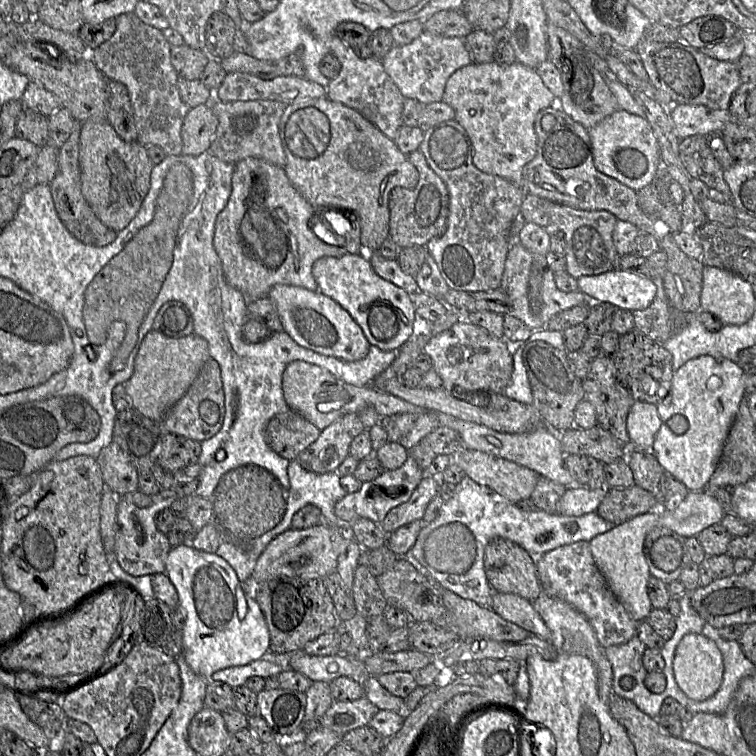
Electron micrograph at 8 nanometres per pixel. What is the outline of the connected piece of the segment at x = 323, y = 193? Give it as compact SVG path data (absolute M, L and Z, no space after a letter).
M327 96L308 99L303 102L286 105L279 123L281 142L286 155L284 171L291 184L302 194L302 196L314 207L314 213L323 210L349 210L357 213L357 223L360 223L360 237L363 249L366 252L378 251L383 242L389 238L389 194L394 187L413 189L419 181L417 168L409 161L408 156L402 153L394 140L388 138L373 123L364 118L356 110L341 103L330 100Z

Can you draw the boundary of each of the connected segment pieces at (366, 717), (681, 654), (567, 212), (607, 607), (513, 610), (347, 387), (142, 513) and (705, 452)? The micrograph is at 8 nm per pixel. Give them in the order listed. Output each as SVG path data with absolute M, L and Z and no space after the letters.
M366 696L354 701L333 701L318 720L318 726L343 736L355 728L369 726L378 711L379 709Z
M688 633L677 645L673 659L673 672L677 685L685 695L695 701L704 701L719 689L723 678L723 659L716 643L701 633Z
M526 194L520 216L525 222L541 226L549 235L563 232L565 235L566 272L576 280L582 276L594 276L617 267L619 255L613 242L613 231L617 218L603 210L586 211Z
M578 541L551 550L536 562L542 590L561 599L583 614L592 626L596 637L605 649L627 643L636 634L641 621L634 620L614 596L598 569L591 553L590 543Z
M494 592L491 609L532 635L551 641L551 631L532 606L532 602L516 594Z
M296 360L289 363L283 373L283 394L288 407L309 422L314 424L321 431L331 425L333 422L348 413L360 413L366 407L373 407L381 417L390 416L399 413L420 413L425 411L419 406L402 400L392 394L381 392L373 386L355 386L348 384L335 377L328 370L305 361Z
M161 489L151 497L151 505L140 508L131 501L131 496L118 496L114 556L122 569L132 576L165 573L166 559L172 548L167 535L157 528L156 516L159 512L169 508L179 498L178 494L172 489Z
M702 355L688 360L673 374L670 391L657 404L661 426L652 453L660 465L689 491L706 489L714 473L739 404L746 394L744 370L724 357Z

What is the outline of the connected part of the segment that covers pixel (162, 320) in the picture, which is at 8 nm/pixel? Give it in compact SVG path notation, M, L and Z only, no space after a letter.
M179 301L164 303L152 323L152 330L167 337L181 338L193 333L193 318L189 309Z

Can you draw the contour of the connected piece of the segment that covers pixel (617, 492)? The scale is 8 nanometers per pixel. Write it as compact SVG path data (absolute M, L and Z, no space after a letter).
M633 484L628 488L608 489L597 513L617 526L656 508L659 508L657 498L651 492Z

